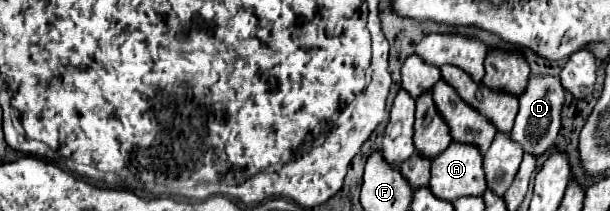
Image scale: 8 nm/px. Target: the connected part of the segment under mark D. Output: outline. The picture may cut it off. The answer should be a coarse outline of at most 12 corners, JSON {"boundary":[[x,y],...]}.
{"boundary":[[531,75],[511,139],[539,157],[559,131],[565,89]]}

